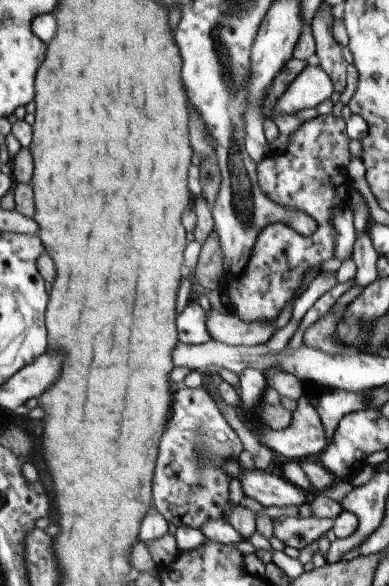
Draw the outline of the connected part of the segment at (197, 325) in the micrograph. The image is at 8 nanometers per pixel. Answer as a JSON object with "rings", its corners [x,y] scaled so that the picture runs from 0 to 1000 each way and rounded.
{"rings":[[[494,503],[494,517],[473,524],[473,531],[452,541],[452,561],[458,561],[458,582],[488,587],[514,587],[540,582],[542,575],[527,560],[527,534],[506,515],[504,503]]]}

